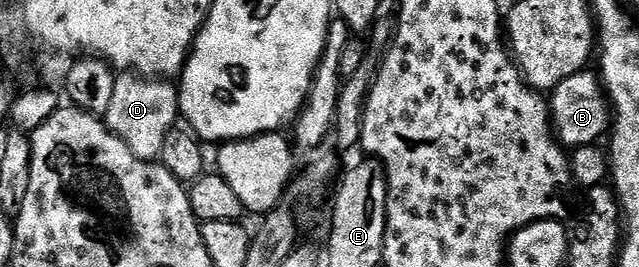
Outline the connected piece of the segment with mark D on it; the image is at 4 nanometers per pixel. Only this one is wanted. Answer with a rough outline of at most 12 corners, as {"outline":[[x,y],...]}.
{"outline":[[115,76],[105,117],[137,157],[158,160],[180,118],[179,88]]}

